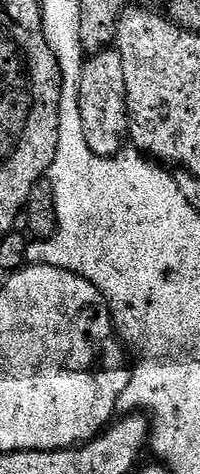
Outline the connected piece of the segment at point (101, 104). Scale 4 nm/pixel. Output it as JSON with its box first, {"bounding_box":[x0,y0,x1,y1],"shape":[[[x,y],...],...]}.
{"bounding_box":[79,49,130,158],"shape":[[[116,49],[100,50],[98,54],[92,55],[81,69],[79,116],[83,116],[87,148],[91,148],[95,156],[115,158],[126,149],[130,141],[127,80],[123,80],[123,60],[117,55]]]}

